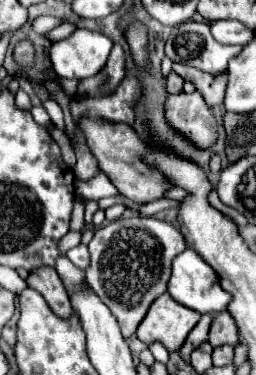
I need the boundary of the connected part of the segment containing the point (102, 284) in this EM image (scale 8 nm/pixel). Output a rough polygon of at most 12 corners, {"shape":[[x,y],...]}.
{"shape":[[136,214],[96,228],[86,280],[130,338],[186,250]]}

